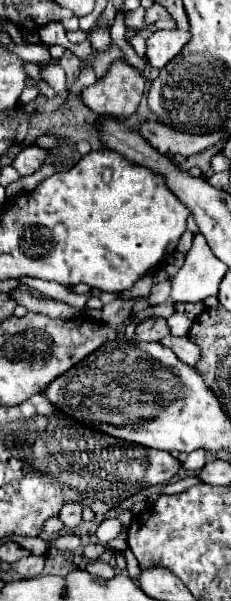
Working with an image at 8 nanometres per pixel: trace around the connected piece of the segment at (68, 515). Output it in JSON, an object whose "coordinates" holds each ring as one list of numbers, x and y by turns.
{"coordinates":[[67,502,67,506,63,506,63,510,59,512,59,518,69,528,79,526,83,522,83,518,81,518,81,506,77,502]]}

